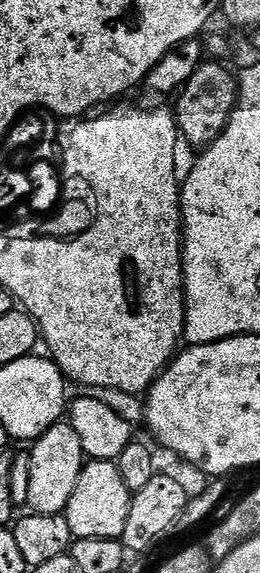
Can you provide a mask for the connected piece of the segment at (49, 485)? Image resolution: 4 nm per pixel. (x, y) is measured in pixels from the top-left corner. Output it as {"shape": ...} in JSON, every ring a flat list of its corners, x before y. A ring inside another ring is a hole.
{"shape":[[60,421,49,428,40,439,34,440,30,448,29,495,26,506,37,515,61,515,77,489,77,477,81,477,85,466,83,439,75,432,70,422]]}

